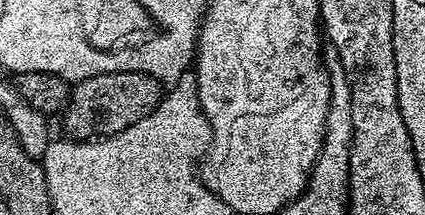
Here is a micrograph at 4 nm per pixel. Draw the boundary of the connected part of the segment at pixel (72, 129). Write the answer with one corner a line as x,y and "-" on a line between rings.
124,71
89,77
71,88
64,114
66,129
70,132
67,134
74,139
115,137
120,131
132,127
132,123
140,123
140,119
152,115
163,96
162,82
152,75

